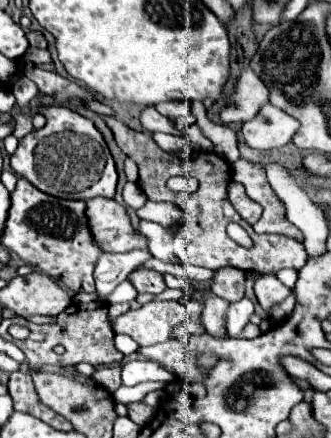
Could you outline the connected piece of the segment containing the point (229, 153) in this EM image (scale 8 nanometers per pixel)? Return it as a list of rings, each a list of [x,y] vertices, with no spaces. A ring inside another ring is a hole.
[[[193,101],[191,112],[196,118],[196,124],[201,129],[202,133],[213,141],[213,145],[217,145],[217,153],[221,157],[225,157],[229,163],[237,161],[239,151],[237,151],[237,137],[235,131],[225,127],[225,125],[215,125],[207,119],[207,110],[200,101]]]

